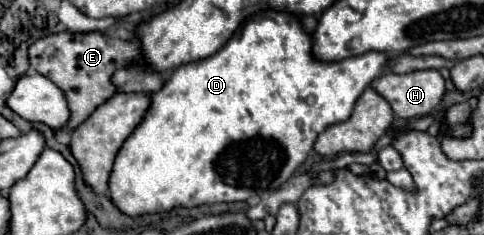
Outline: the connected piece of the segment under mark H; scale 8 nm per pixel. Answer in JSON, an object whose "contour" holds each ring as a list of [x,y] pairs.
{"contour":[[[417,70],[417,72],[409,72],[409,74],[385,72],[383,76],[379,76],[371,82],[371,88],[389,102],[389,106],[393,108],[397,118],[413,120],[413,118],[421,118],[421,116],[427,116],[427,114],[433,114],[439,110],[439,102],[445,92],[445,80],[437,70]]]}

